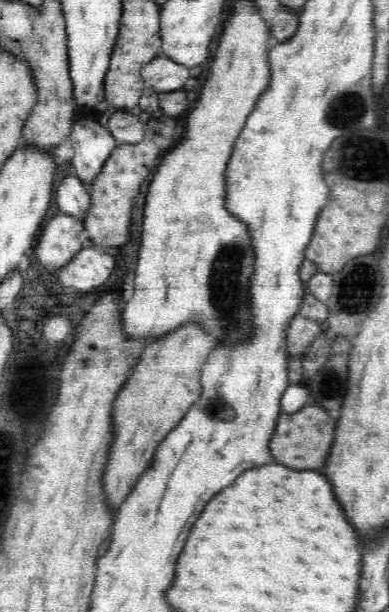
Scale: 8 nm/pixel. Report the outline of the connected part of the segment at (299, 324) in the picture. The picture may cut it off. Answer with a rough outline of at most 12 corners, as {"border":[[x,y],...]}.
{"border":[[295,315],[286,351],[302,356],[321,332],[317,321]]}

